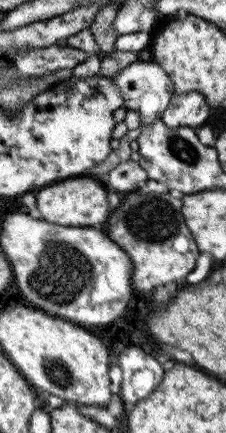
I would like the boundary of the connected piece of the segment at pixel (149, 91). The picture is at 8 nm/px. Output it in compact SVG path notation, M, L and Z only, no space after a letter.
M142 60L131 63L120 71L118 75L108 78L112 84L117 87L123 99L126 110L138 111L141 121L145 124L151 124L167 110L170 98L174 95L174 83L166 74L166 71L160 67L154 60Z

